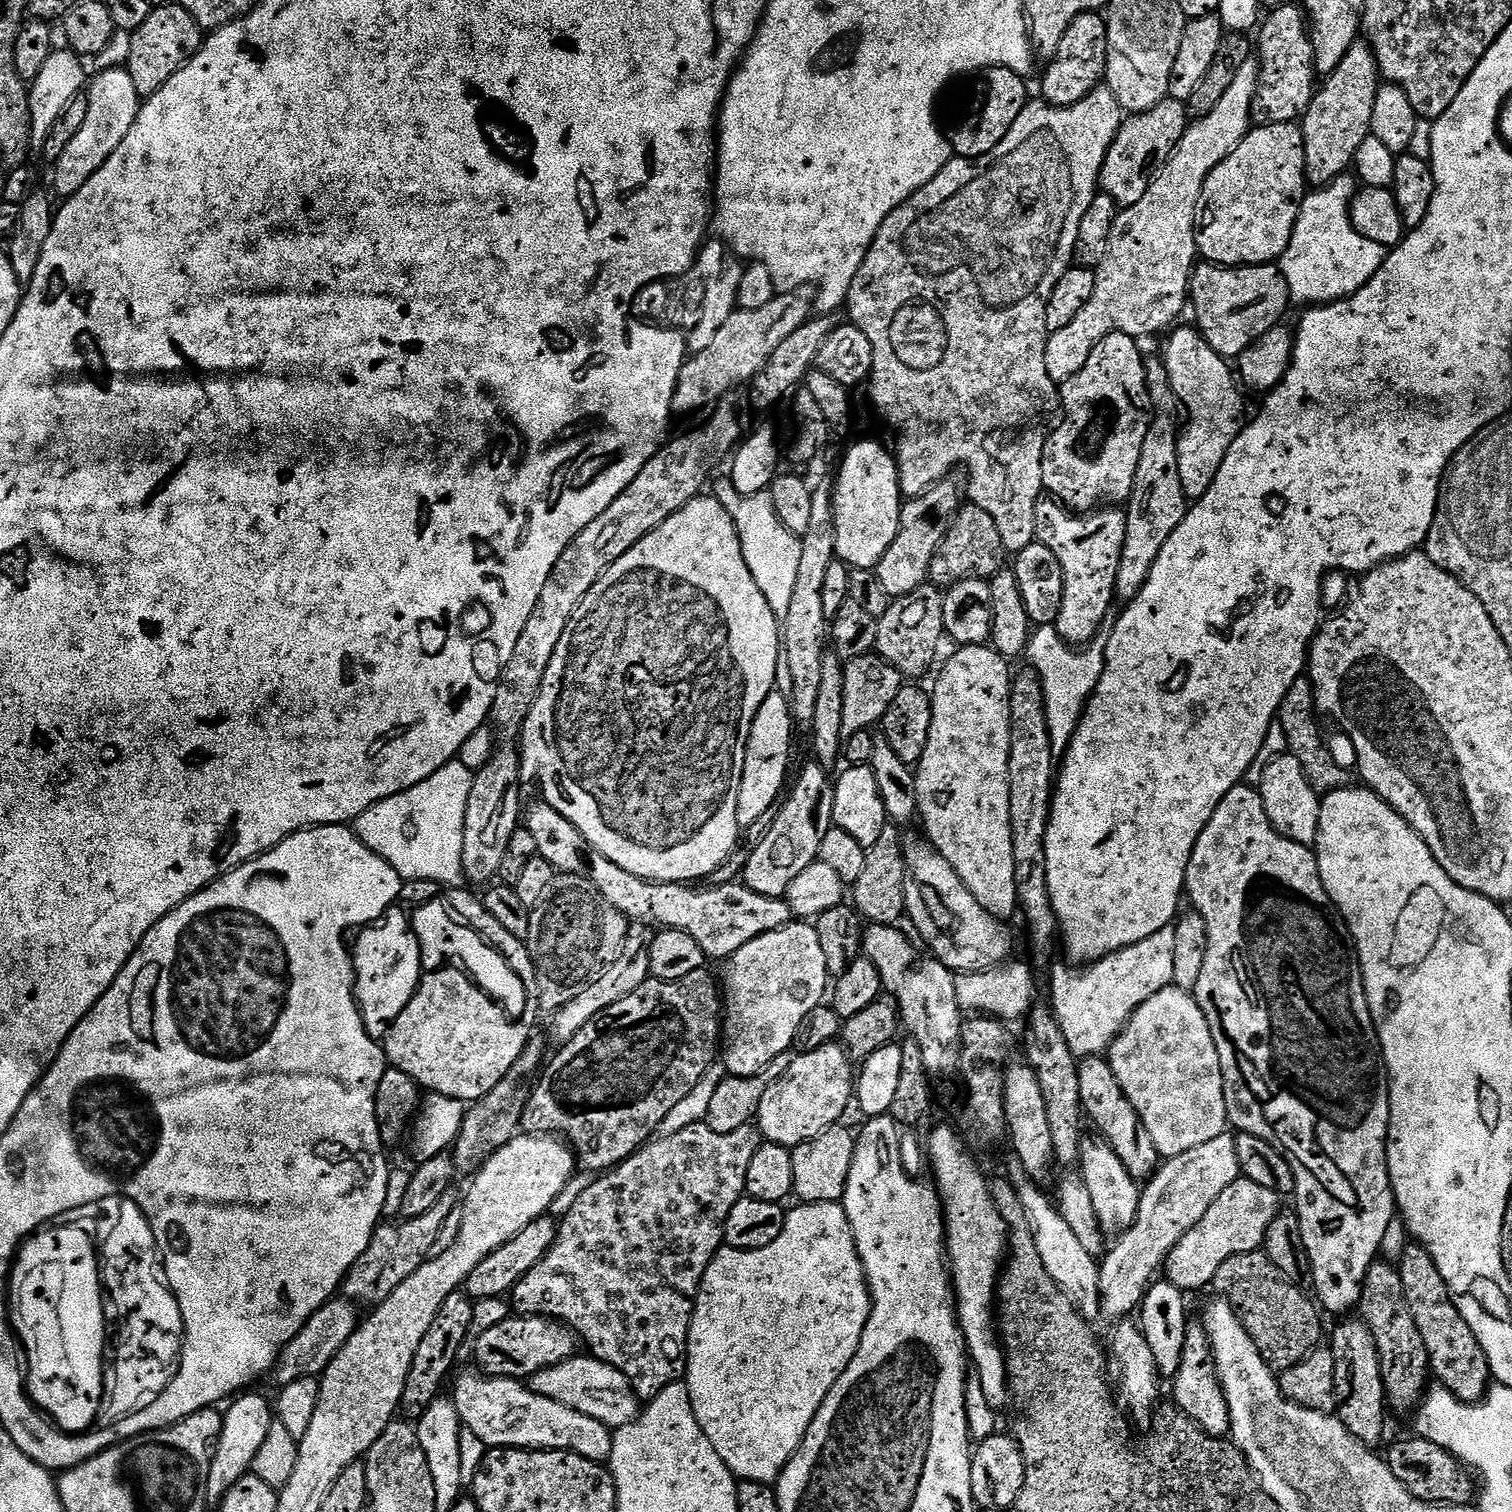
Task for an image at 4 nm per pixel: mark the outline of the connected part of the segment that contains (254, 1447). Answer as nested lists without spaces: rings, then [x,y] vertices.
[[[240,1394],[227,1405],[224,1412],[224,1425],[220,1440],[216,1443],[210,1462],[210,1478],[208,1479],[207,1499],[213,1502],[223,1500],[226,1493],[239,1482],[243,1476],[249,1475],[252,1470],[254,1457],[266,1439],[274,1419],[274,1408],[264,1396],[248,1396]]]

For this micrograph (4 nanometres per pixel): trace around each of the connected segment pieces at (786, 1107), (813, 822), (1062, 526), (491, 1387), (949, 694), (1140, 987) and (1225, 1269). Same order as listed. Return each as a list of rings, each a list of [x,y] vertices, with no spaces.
[[[833,1042],[822,1046],[818,1050],[810,1050],[793,1055],[790,1062],[790,1070],[778,1078],[762,1094],[762,1102],[756,1111],[755,1123],[758,1125],[758,1131],[767,1143],[780,1144],[783,1148],[793,1149],[806,1142],[810,1138],[818,1138],[822,1130],[826,1130],[832,1124],[841,1123],[845,1118],[844,1111],[854,1100],[854,1064],[847,1052],[839,1043]]]
[[[809,762],[800,772],[800,777],[791,785],[786,799],[779,805],[776,820],[770,830],[758,842],[758,850],[750,854],[742,873],[742,883],[754,894],[787,897],[788,887],[806,866],[817,863],[822,838],[826,838],[829,828],[833,827],[832,807],[834,806],[834,780],[829,769]]]
[[[1041,498],[1036,507],[1036,539],[1041,544],[1050,546],[1062,562],[1064,575],[1064,593],[1062,610],[1058,614],[1054,627],[1066,643],[1073,646],[1089,644],[1105,627],[1104,619],[1108,616],[1116,600],[1116,579],[1122,550],[1126,542],[1126,515],[1119,507],[1104,506],[1087,514],[1077,514],[1052,498]]]
[[[471,1370],[465,1376],[457,1375],[456,1389],[450,1399],[456,1404],[461,1425],[474,1432],[486,1448],[526,1448],[529,1450],[551,1450],[573,1452],[587,1460],[607,1462],[612,1453],[613,1429],[590,1414],[578,1414],[562,1402],[542,1398],[533,1392],[527,1383],[507,1380],[501,1376],[485,1376]]]
[[[988,644],[978,646],[957,647],[956,653],[944,664],[944,669],[940,672],[940,677],[936,680],[936,689],[931,689],[932,698],[932,721],[930,722],[930,738],[926,738],[926,750],[922,754],[919,764],[915,765],[916,789],[918,790],[918,813],[919,823],[924,823],[927,839],[935,848],[940,851],[942,858],[954,866],[958,878],[978,898],[978,906],[986,910],[991,916],[998,920],[1007,921],[1008,916],[1017,915],[1018,905],[1016,902],[1016,887],[1014,886],[1014,842],[1012,841],[1012,831],[1010,830],[1010,738],[1012,737],[1012,719],[1010,718],[1010,698],[1012,697],[1012,681],[1014,672],[1009,661],[996,653],[996,649]]]
[[[1168,925],[1142,942],[1115,951],[1086,967],[1061,962],[1051,967],[1050,1007],[1078,1060],[1108,1051],[1138,1006],[1172,984],[1174,951],[1174,927]]]
[[[1263,1251],[1226,1258],[1226,1262],[1218,1266],[1214,1288],[1236,1311],[1237,1318],[1273,1372],[1279,1374],[1292,1368],[1314,1349],[1321,1347],[1323,1340],[1320,1339],[1323,1336],[1325,1339],[1326,1328],[1324,1332],[1320,1325],[1322,1312],[1317,1301],[1305,1289],[1290,1283]]]

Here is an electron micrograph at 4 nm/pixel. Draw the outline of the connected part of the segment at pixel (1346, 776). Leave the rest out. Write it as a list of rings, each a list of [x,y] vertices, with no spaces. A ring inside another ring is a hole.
[[[1307,678],[1296,680],[1294,686],[1286,690],[1286,698],[1282,698],[1282,706],[1278,713],[1278,721],[1286,734],[1288,752],[1294,758],[1298,758],[1310,786],[1317,794],[1327,794],[1353,787],[1354,776],[1352,780],[1351,774],[1346,769],[1340,768],[1339,762],[1332,757],[1332,752],[1328,749],[1323,734],[1320,733],[1320,724],[1316,721],[1316,716],[1318,717],[1318,709],[1316,696],[1312,693],[1312,681]]]

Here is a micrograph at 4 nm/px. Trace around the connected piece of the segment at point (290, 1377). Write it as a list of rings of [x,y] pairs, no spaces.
[[[333,1298],[320,1307],[306,1322],[306,1326],[287,1343],[280,1352],[280,1359],[272,1375],[279,1387],[296,1382],[302,1377],[319,1377],[323,1375],[330,1362],[353,1336],[360,1324],[356,1314],[357,1307],[347,1299]]]

